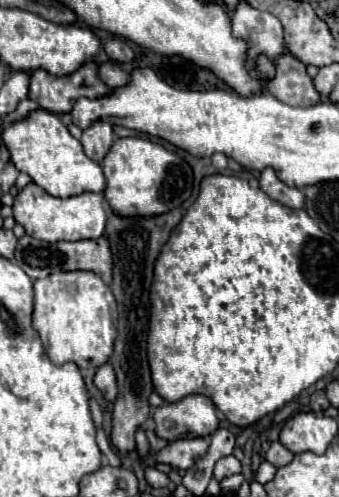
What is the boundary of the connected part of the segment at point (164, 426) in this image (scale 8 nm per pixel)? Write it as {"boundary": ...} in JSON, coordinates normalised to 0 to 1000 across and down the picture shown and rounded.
{"boundary":[[[546,797],[546,805],[481,813],[451,829],[463,877],[510,889],[528,881],[617,877],[640,865],[640,821],[611,797]]]}

